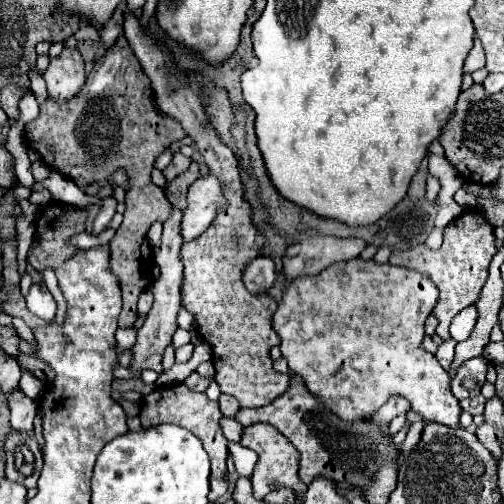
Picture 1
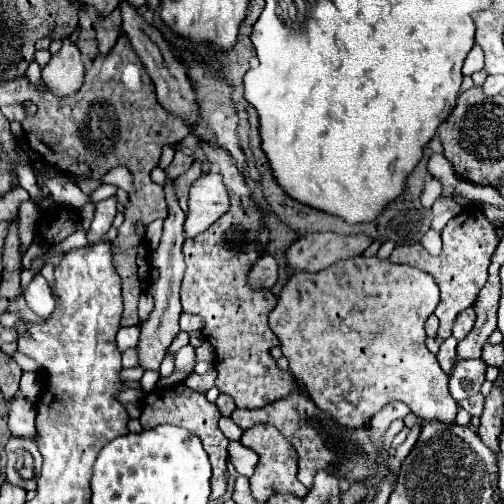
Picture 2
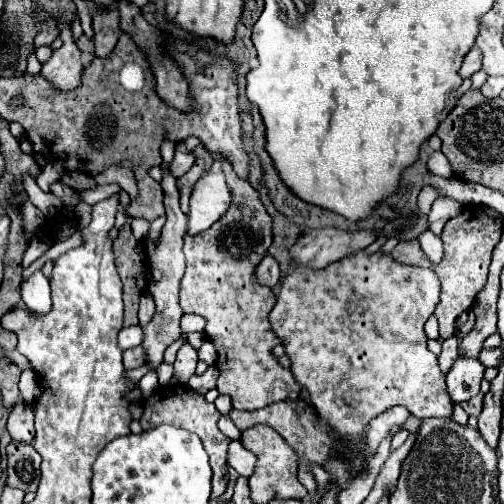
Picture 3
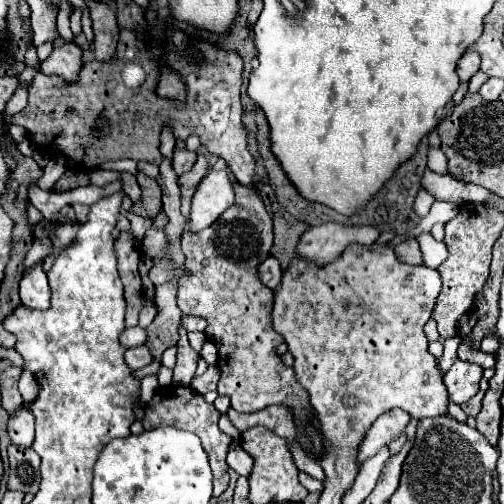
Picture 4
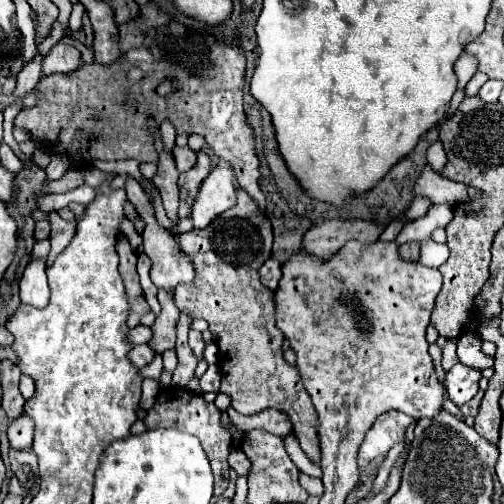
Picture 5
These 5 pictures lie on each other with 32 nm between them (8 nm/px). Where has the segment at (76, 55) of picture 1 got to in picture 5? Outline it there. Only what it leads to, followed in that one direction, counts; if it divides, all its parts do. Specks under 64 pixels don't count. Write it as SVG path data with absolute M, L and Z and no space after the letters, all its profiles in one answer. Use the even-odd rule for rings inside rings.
M60 42L56 44L50 54L44 58L42 62L42 72L44 74L68 74L68 72L74 72L78 66L80 66L80 52L68 42Z

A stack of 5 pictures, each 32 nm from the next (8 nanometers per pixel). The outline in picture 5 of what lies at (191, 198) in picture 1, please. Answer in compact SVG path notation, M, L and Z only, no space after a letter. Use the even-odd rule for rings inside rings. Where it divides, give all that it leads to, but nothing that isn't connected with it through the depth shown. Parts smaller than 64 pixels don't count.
M214 166L208 180L202 182L196 202L192 206L194 228L206 228L218 214L226 212L236 204L238 182L232 166Z

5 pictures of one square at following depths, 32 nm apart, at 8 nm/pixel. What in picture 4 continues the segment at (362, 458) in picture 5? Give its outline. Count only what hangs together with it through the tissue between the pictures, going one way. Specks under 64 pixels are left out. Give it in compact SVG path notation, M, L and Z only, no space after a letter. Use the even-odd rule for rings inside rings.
M398 408L378 416L378 420L366 432L364 444L360 446L358 464L364 464L368 458L376 456L384 446L390 446L398 436L402 436L408 422L410 422L410 416Z

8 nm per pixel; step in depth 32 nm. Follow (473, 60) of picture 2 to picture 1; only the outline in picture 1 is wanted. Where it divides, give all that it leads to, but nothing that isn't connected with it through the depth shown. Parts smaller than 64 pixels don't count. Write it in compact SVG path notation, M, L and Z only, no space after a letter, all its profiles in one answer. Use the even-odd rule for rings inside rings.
M474 40L474 46L472 46L472 50L470 50L468 58L466 58L466 64L464 64L464 74L472 74L472 72L484 68L484 62L486 62L484 50L482 50L480 42Z

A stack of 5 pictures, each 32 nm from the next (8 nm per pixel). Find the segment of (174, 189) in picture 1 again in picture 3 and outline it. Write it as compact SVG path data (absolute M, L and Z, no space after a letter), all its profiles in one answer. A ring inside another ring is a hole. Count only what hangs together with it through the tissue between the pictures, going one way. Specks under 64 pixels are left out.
M198 158L194 162L194 166L178 178L178 190L180 190L180 204L182 204L182 212L188 214L188 200L192 196L192 184L196 184L196 180L200 180L200 176L206 172L204 168L204 158Z

